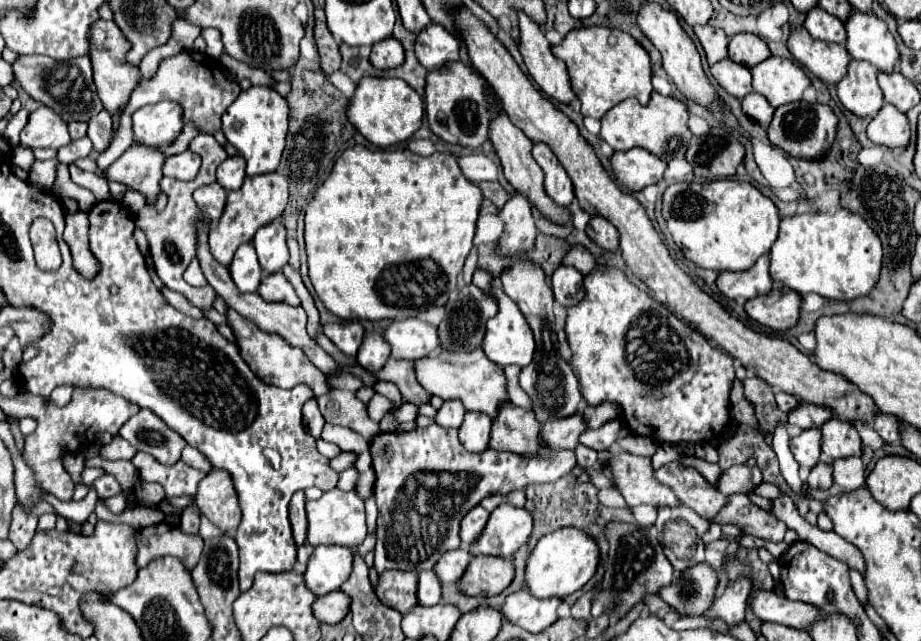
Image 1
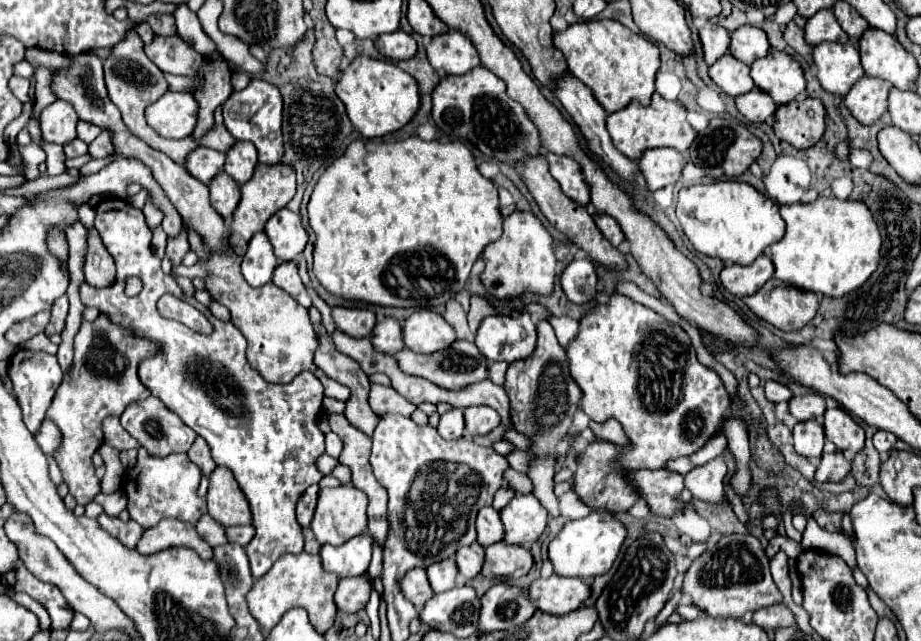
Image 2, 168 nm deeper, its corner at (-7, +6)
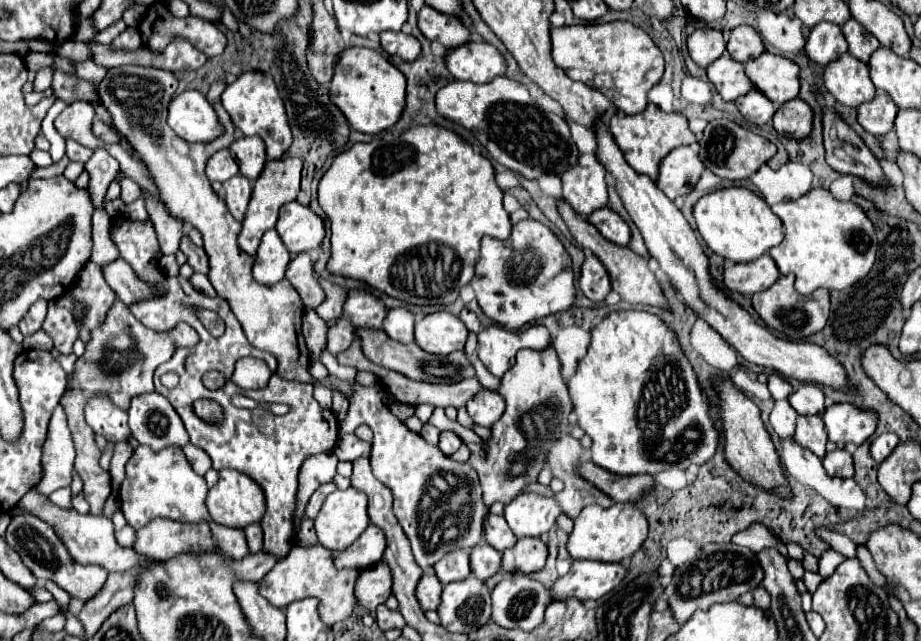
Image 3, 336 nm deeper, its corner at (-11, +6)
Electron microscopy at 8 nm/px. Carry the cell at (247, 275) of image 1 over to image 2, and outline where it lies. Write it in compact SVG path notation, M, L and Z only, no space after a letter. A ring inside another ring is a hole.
M256 233L242 259L242 275L252 287L262 287L272 281L276 257L266 233Z

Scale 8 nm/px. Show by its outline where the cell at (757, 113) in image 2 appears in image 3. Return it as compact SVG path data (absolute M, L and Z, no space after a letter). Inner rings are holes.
M752 89L748 91L748 95L736 99L736 107L738 111L756 125L764 125L766 121L772 119L772 115L776 113L776 107L768 101L768 97L764 97L760 91Z

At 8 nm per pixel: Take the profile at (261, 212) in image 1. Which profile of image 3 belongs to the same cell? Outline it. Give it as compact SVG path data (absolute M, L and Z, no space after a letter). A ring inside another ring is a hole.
M284 157L284 159L278 159L278 161L266 161L266 167L264 167L262 175L254 183L254 193L252 193L246 217L242 221L242 233L238 237L240 247L244 247L244 251L248 255L256 255L256 249L260 245L260 239L262 239L264 231L274 229L274 225L278 221L280 207L296 199L296 195L300 191L300 171L302 171L302 161L296 159L296 157Z

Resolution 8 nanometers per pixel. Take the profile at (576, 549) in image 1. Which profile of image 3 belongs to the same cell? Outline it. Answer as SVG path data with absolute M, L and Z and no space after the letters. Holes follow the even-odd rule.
M614 503L604 509L600 505L588 505L574 519L574 531L568 537L568 551L574 559L592 559L602 563L620 563L630 559L648 535L648 521L640 507L632 503Z

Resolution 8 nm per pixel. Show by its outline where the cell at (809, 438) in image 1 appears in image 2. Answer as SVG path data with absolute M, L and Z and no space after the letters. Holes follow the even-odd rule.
M818 421L794 425L794 449L806 459L820 459L824 447L824 427Z

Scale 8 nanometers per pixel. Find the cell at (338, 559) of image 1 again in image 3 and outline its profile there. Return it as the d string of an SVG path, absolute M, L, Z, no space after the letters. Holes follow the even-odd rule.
M370 523L364 529L364 533L356 539L356 543L352 543L352 547L334 553L334 561L336 561L334 565L338 569L350 567L350 569L360 569L360 571L374 567L382 559L384 547L386 547L384 531Z

